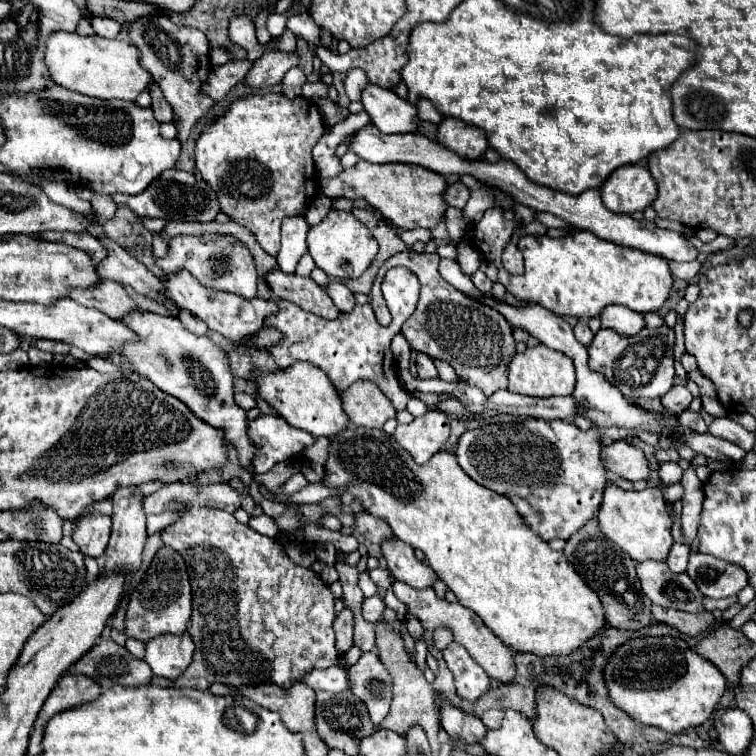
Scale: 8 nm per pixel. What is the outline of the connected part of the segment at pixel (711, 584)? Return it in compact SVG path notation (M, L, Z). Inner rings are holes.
M698 550L690 552L688 576L694 580L698 590L708 598L730 598L748 586L746 572L740 566L730 566L710 554Z

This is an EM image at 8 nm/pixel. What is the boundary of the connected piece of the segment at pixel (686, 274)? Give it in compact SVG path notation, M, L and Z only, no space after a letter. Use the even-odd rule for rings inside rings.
M692 260L692 262L686 262L686 264L676 264L676 262L668 262L668 264L670 264L674 278L682 278L682 280L688 280L688 282L694 276L698 276L700 268L702 268L702 264L698 260Z

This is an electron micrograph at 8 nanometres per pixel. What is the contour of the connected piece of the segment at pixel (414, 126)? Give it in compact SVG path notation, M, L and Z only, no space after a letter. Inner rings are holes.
M368 84L362 92L362 104L374 126L384 134L416 132L420 126L416 106L410 106L410 102L398 98L392 90Z

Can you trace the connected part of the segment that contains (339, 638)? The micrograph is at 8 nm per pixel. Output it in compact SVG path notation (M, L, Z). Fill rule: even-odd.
M344 608L334 618L334 634L336 634L336 648L338 652L346 652L352 646L352 630L354 630L354 616L348 608Z

